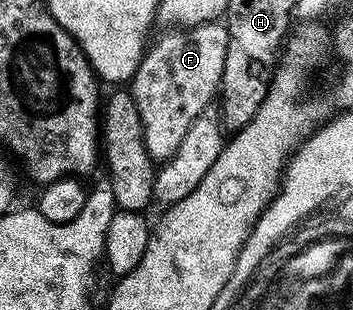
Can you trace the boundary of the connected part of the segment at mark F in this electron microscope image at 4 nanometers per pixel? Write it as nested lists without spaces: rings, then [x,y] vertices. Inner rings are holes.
[[[224,22],[173,29],[146,50],[131,80],[131,92],[144,126],[146,149],[155,161],[175,154],[187,129],[214,102],[227,61],[229,29]]]

